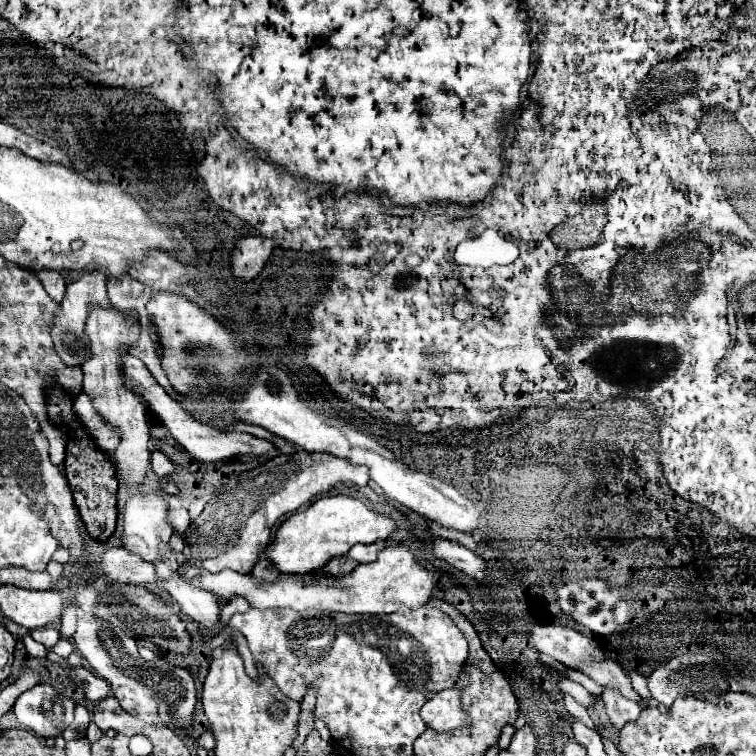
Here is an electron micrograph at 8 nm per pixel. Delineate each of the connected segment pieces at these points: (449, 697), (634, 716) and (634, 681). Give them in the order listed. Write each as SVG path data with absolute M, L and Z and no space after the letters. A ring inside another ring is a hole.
M457 689L435 693L423 705L421 717L427 727L435 731L453 731L467 725L467 715L461 709L461 693Z
M605 689L605 693L601 695L603 703L605 703L605 711L607 711L607 717L609 721L621 729L625 723L629 721L637 721L639 719L639 713L641 713L641 707L625 697L621 697L615 689Z
M627 671L626 673L629 675L631 684L635 691L637 691L637 693L639 693L643 698L651 698L651 694L647 686L647 680L644 677L638 675L638 673L634 671Z

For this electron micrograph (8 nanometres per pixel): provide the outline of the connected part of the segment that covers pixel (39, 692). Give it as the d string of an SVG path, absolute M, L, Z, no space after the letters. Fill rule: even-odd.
M35 685L19 695L13 713L23 729L41 739L59 737L67 725L73 723L75 703L51 685Z

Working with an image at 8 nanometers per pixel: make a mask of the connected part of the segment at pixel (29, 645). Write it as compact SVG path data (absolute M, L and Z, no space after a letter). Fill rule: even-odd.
M25 637L25 639L23 639L23 643L25 643L25 649L27 649L27 653L29 653L31 657L47 659L47 647L45 647L45 645L41 645L41 643L33 641L31 637Z

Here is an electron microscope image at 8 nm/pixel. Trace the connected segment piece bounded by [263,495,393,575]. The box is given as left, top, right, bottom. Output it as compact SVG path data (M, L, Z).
M323 495L313 505L303 511L297 511L289 519L281 523L275 533L273 543L267 545L265 559L271 561L281 573L311 573L319 571L321 565L327 565L333 557L347 555L353 545L371 545L377 541L385 541L393 531L393 521L377 511L373 511L367 503L347 495Z

